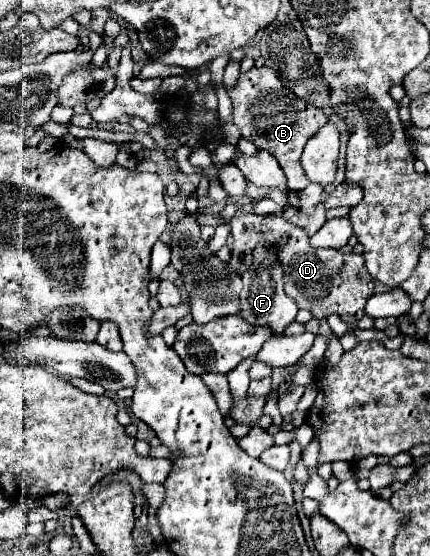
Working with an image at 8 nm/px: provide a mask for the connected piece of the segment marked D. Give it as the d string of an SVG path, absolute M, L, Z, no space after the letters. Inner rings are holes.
M235 212L231 218L231 234L235 238L235 248L229 260L233 272L243 274L251 266L253 250L257 244L265 242L265 246L279 246L279 262L285 270L285 292L295 300L299 308L313 310L319 308L319 314L349 314L353 318L361 318L365 312L367 300L373 296L373 278L365 272L365 260L361 254L345 254L329 248L313 248L309 244L309 236L303 228L287 222L281 216L257 216L253 212Z

